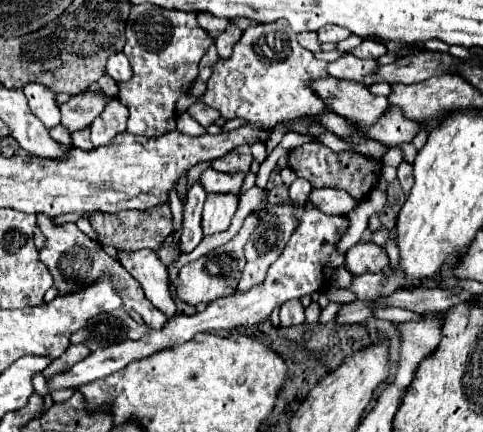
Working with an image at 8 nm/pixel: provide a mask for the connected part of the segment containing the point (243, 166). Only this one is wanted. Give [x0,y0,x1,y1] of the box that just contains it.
[210,147,252,173]

